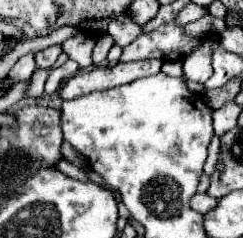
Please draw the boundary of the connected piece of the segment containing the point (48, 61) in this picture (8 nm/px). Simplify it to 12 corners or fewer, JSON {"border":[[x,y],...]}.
{"border":[[60,45],[34,53],[36,65],[54,67],[60,57]]}

